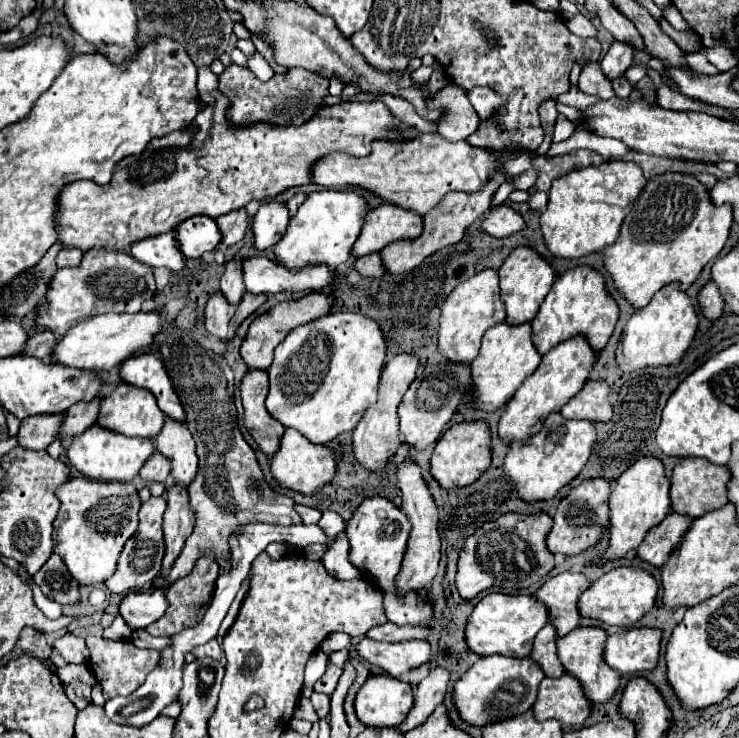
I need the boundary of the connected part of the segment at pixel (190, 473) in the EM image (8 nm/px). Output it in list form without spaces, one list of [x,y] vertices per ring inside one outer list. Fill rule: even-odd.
[[[166,419],[164,429],[156,437],[156,451],[172,459],[174,485],[188,487],[194,481],[194,473],[198,471],[198,455],[186,423]]]

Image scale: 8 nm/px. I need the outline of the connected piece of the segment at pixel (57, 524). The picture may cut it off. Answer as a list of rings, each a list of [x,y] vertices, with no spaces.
[[[76,477],[66,481],[56,489],[56,497],[60,499],[60,511],[54,519],[54,553],[62,557],[66,563],[70,575],[80,585],[96,585],[106,581],[106,577],[114,575],[114,569],[118,565],[118,557],[126,545],[126,541],[136,533],[138,527],[138,511],[140,511],[140,499],[138,491],[132,483],[116,483],[116,481],[94,481],[86,477]]]

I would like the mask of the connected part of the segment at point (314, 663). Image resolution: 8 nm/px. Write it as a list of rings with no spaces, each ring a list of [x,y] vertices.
[[[314,651],[308,665],[306,665],[306,675],[304,675],[304,685],[312,687],[318,677],[322,677],[326,671],[326,655],[322,651]]]

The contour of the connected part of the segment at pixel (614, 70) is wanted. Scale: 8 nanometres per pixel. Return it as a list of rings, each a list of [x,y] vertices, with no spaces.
[[[614,41],[608,49],[608,53],[604,55],[604,59],[600,61],[604,75],[612,81],[624,75],[624,71],[632,65],[636,55],[636,49],[630,49],[630,45],[622,45],[622,41]]]

